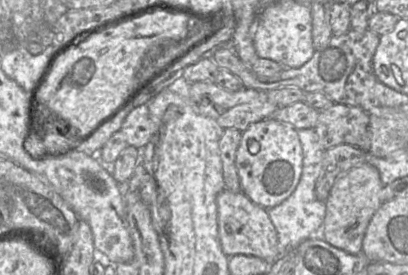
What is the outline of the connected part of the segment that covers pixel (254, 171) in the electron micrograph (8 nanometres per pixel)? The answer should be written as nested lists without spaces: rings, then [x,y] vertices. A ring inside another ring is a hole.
[[[273,117],[250,124],[242,132],[236,151],[235,165],[241,191],[255,204],[272,208],[283,202],[295,190],[302,173],[303,150],[297,129]],[[255,139],[260,145],[256,154],[248,149],[248,141]]]

